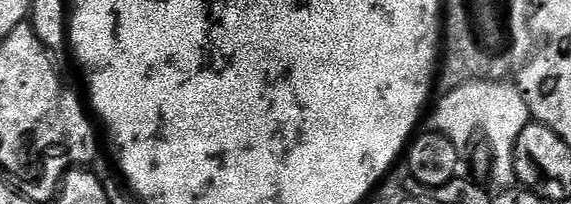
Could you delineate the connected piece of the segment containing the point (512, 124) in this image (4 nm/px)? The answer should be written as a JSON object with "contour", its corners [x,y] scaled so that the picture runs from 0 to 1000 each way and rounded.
{"contour":[[[863,387],[809,407],[800,436],[783,441],[757,554],[755,627],[781,662],[781,681],[788,681],[788,701],[795,701],[802,735],[818,735],[818,711],[839,652],[855,686],[851,711],[858,735],[858,873],[862,868],[863,912],[898,902],[904,887],[900,740],[907,662],[914,662],[914,642],[928,603],[928,559],[914,446],[902,412],[888,417],[886,402],[883,387]]]}

